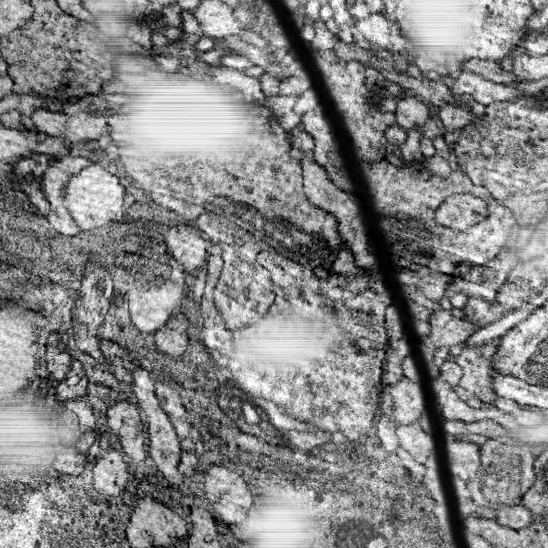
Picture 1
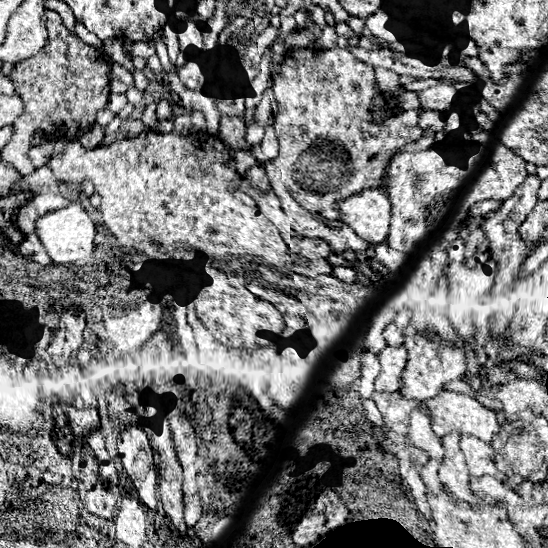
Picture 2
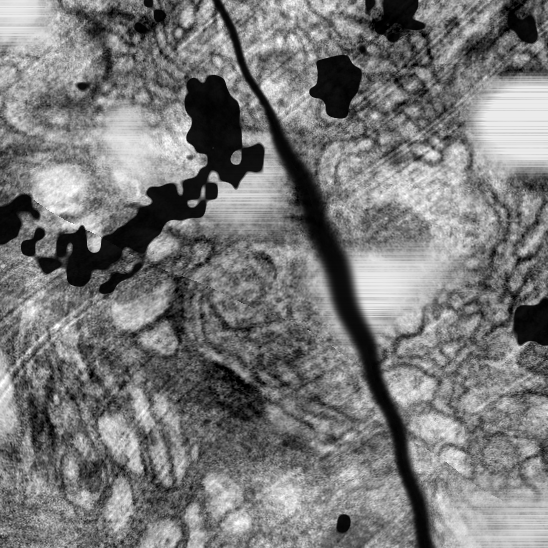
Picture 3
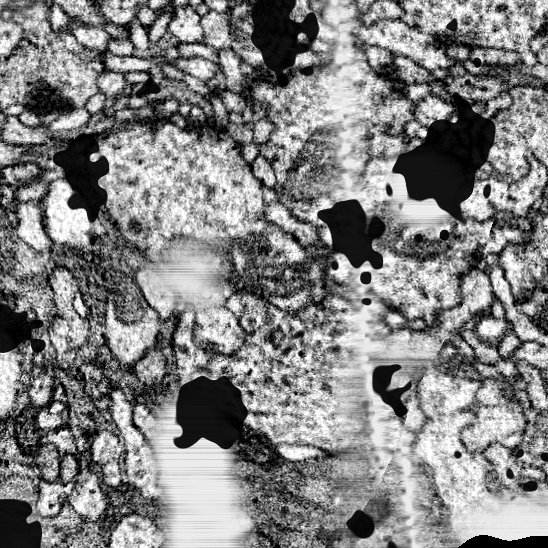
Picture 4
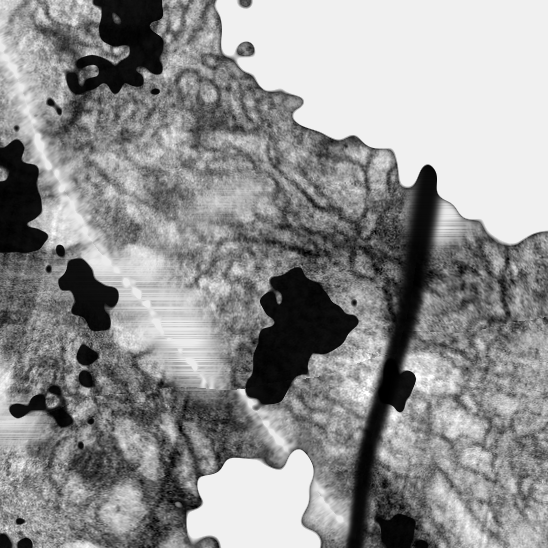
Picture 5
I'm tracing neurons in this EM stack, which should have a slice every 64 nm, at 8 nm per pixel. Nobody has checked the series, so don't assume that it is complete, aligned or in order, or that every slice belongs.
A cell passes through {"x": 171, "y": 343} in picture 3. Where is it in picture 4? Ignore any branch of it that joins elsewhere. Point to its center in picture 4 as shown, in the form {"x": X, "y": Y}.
{"x": 150, "y": 370}

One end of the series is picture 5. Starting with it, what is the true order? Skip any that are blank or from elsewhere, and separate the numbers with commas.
5, 3, 2, 1, 4

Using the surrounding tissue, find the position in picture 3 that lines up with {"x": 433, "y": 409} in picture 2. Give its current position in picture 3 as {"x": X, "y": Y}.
{"x": 416, "y": 432}

